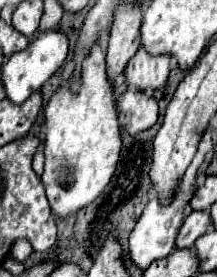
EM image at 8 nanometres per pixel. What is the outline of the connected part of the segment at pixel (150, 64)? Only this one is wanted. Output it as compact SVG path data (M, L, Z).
M144 46L138 48L138 52L130 58L126 64L126 82L132 90L152 92L156 88L162 88L166 84L170 72L170 54L158 54L152 56L144 50Z

